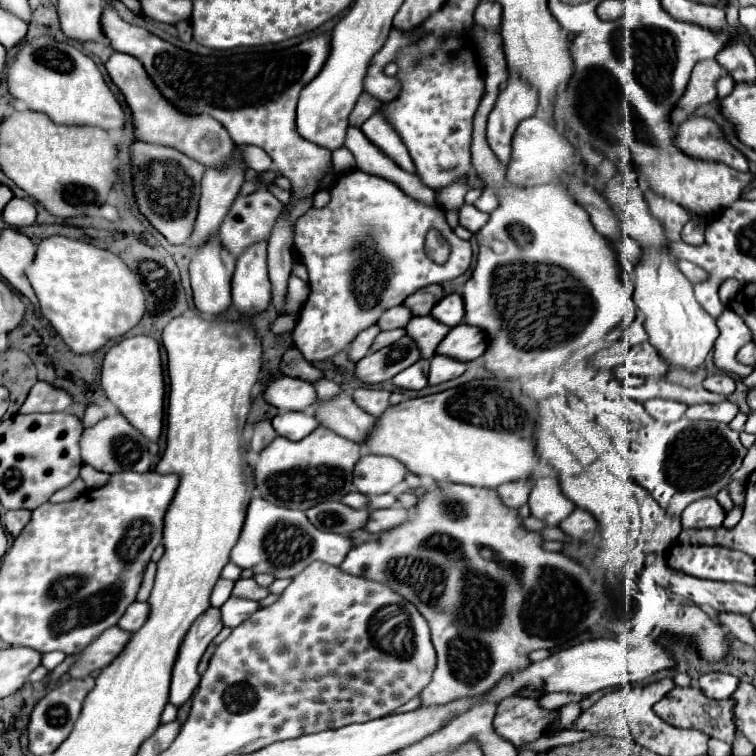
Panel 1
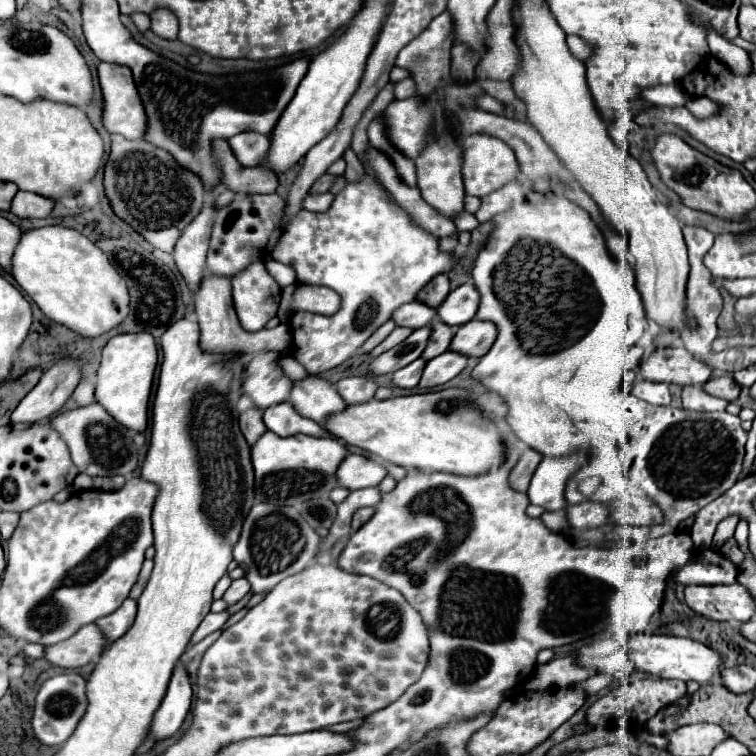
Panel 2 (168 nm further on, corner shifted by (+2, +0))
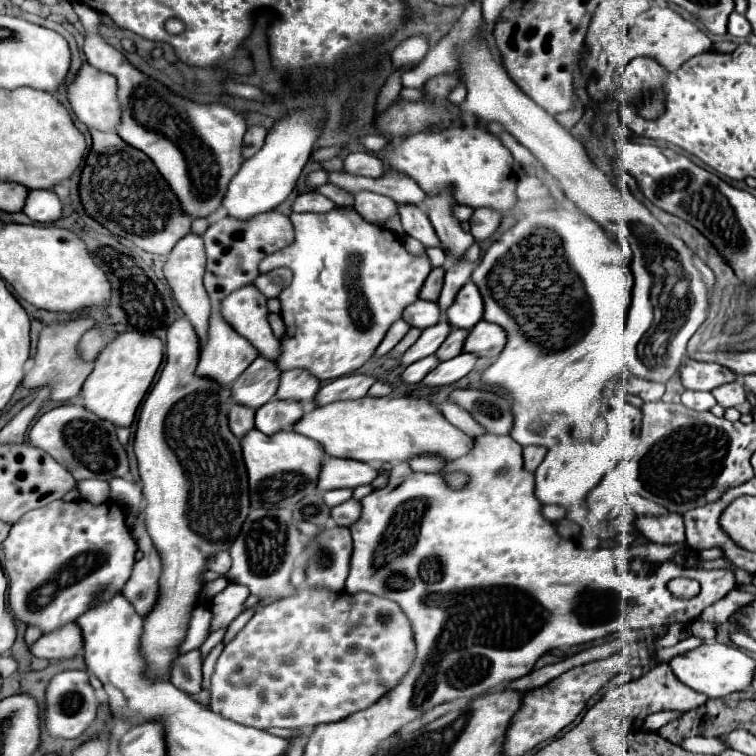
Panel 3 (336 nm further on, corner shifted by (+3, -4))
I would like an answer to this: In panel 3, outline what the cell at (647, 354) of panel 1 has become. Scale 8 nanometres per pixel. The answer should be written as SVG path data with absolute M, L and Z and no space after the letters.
M685 361L681 369L681 381L685 389L693 389L693 391L713 391L715 387L733 383L735 379L737 379L737 373L717 363Z

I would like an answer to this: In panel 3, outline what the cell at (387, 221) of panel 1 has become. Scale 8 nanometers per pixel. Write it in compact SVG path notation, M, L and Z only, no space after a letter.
M335 207L329 213L291 213L295 225L295 241L285 249L267 255L259 263L259 273L269 273L277 267L291 267L293 281L279 293L281 319L285 333L279 339L281 353L277 367L285 369L309 369L317 379L337 379L357 371L375 353L383 341L389 325L401 319L405 305L419 297L421 285L431 271L427 255L409 255L403 243L385 227L367 223L353 207Z

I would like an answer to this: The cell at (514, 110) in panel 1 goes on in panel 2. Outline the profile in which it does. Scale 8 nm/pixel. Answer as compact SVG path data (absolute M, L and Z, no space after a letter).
M474 133L468 135L466 139L462 139L462 149L464 149L464 161L462 161L462 175L464 175L464 189L466 195L474 195L474 197L484 197L496 189L500 189L502 185L518 179L520 169L516 163L516 155L510 149L510 145L506 145L502 139L494 137L494 135L486 135L486 133Z

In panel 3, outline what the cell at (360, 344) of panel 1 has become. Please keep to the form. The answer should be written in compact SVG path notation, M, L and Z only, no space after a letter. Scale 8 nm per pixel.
M399 319L399 321L395 321L391 327L389 327L389 331L387 331L387 335L383 337L383 341L381 341L381 345L377 347L377 353L375 353L375 357L383 357L383 355L387 355L403 337L405 337L405 333L409 331L409 325L403 321L403 319Z

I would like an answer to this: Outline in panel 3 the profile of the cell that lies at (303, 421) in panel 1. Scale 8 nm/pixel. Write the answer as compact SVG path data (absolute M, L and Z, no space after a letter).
M273 399L273 401L269 401L257 409L255 427L265 435L273 435L277 431L289 429L303 415L305 415L305 407L299 401L277 401L277 399Z

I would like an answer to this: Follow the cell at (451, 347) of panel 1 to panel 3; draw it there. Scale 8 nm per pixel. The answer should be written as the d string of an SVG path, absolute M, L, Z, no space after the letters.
M479 321L467 341L465 341L465 353L475 353L477 357L497 357L503 347L507 343L507 333L495 325L495 323L487 323L487 321Z

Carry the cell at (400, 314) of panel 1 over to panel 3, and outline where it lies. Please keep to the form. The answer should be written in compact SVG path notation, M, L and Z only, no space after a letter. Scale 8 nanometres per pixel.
M417 299L411 305L405 307L403 311L403 319L417 329L427 329L431 325L435 325L439 321L439 309L433 301L425 301L425 299Z

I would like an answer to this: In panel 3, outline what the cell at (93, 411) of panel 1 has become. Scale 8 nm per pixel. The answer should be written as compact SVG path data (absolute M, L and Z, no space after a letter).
M91 315L43 327L43 331L39 335L39 343L37 343L37 353L33 357L33 365L29 367L29 371L23 379L23 387L27 387L27 389L47 387L51 391L49 397L53 401L69 401L69 399L77 397L81 393L81 387L83 387L87 375L93 371L93 361L81 361L81 353L79 353L79 341L81 341L83 333L89 331L89 327L93 327Z

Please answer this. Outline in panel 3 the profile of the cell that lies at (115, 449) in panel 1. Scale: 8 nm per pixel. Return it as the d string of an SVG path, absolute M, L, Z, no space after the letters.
M61 405L43 413L29 431L29 443L49 453L75 477L75 481L83 479L109 481L113 477L129 475L127 453L125 447L117 441L115 427L81 405Z

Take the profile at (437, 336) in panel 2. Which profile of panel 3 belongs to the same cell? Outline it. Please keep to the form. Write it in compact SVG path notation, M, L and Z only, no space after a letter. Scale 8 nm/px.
M453 329L453 331L449 333L447 341L437 349L435 355L437 355L441 361L447 361L447 359L457 357L457 355L463 351L463 343L465 343L467 335L469 335L469 329Z

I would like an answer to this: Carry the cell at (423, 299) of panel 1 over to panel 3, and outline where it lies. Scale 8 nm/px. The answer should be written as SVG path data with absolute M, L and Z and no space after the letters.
M441 267L431 269L429 277L425 279L425 283L419 291L419 297L425 301L437 301L437 293L441 293L441 285L443 285L443 275L445 275L445 271Z

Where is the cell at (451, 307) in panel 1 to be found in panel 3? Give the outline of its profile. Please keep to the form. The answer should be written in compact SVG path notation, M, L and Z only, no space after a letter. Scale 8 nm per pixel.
M469 281L461 287L453 305L447 309L447 317L453 327L461 327L461 329L471 329L473 325L477 325L477 321L481 321L483 301L477 285Z

